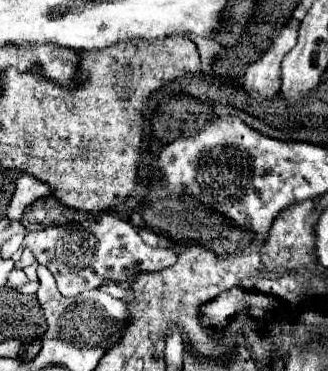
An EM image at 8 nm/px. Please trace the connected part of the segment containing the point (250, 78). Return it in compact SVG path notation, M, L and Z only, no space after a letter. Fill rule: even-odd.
M291 19L279 33L279 37L273 39L273 45L269 51L263 53L263 57L253 63L245 77L243 77L243 89L251 97L263 97L263 99L275 99L279 95L281 87L281 61L283 57L295 47L299 21Z

